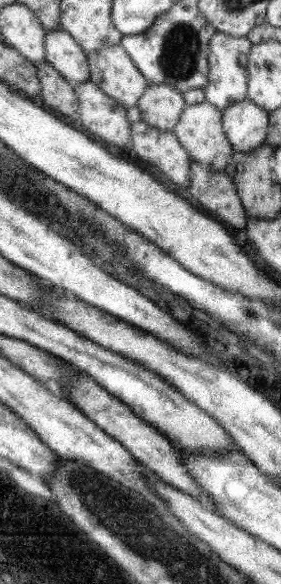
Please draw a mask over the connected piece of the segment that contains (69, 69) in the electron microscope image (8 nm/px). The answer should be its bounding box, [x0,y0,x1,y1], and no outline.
[46,28,90,88]

